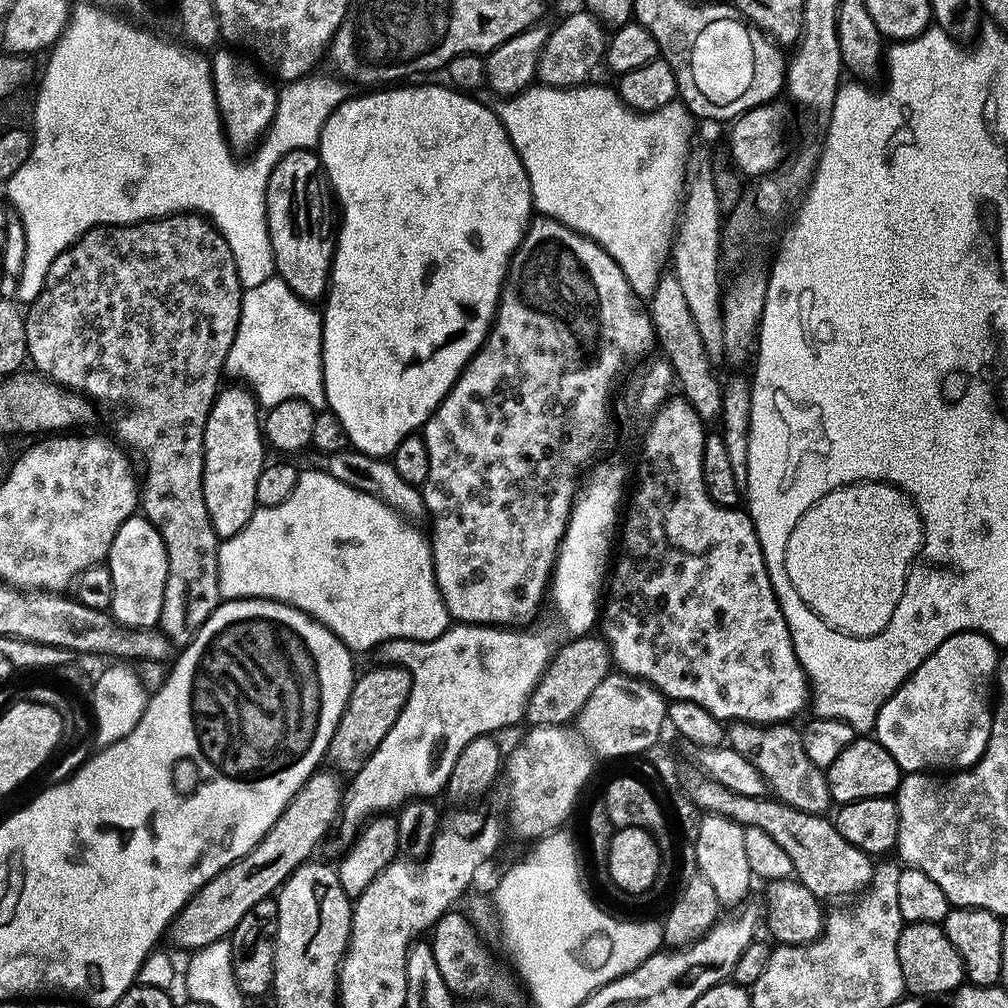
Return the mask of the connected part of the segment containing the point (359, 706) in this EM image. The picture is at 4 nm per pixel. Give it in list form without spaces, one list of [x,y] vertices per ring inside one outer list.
[[[399,667],[372,668],[353,679],[344,713],[328,743],[326,753],[327,759],[332,759],[341,773],[355,774],[368,761],[370,754],[378,750],[382,738],[390,734],[390,726],[398,722],[398,714],[402,714],[412,689],[412,673],[407,667]]]

